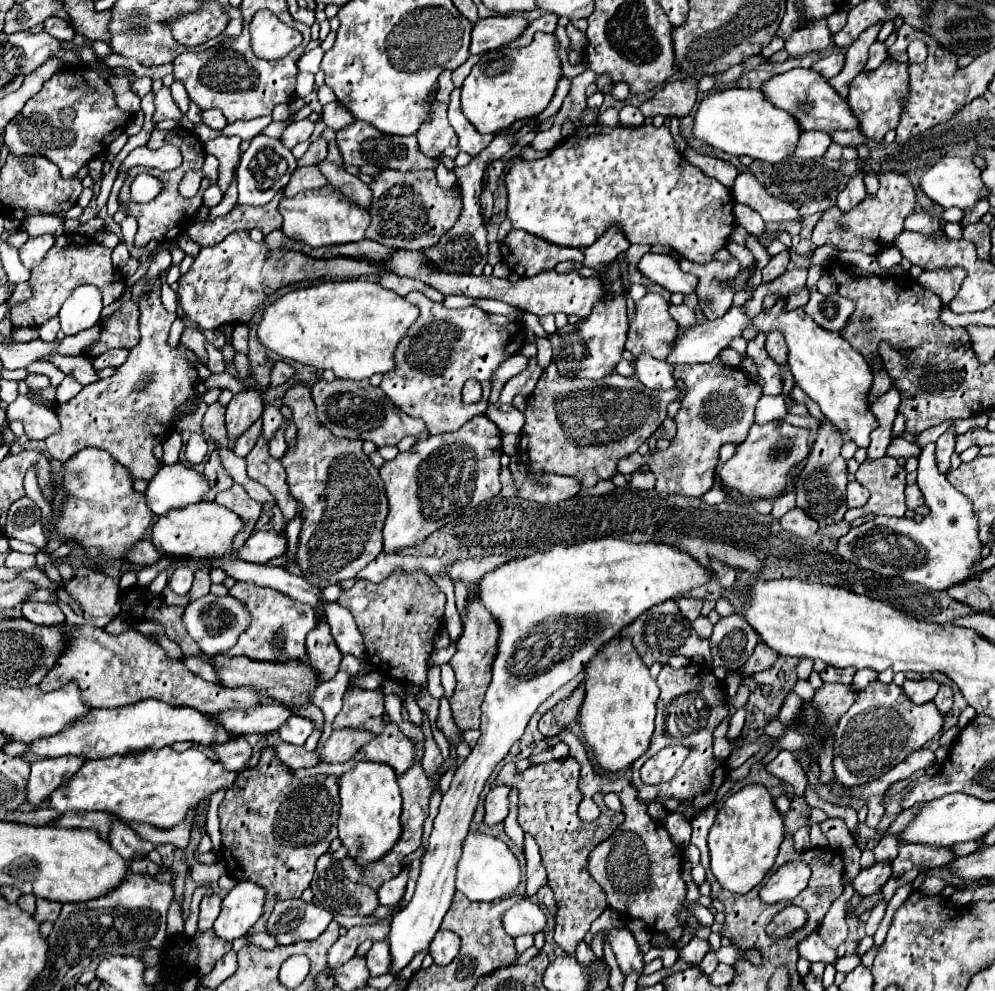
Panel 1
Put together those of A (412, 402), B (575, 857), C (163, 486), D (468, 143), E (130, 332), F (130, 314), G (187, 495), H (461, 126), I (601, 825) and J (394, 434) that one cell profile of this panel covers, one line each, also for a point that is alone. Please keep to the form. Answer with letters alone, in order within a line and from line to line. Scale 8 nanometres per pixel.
A
B I
C G
D H
E F
J

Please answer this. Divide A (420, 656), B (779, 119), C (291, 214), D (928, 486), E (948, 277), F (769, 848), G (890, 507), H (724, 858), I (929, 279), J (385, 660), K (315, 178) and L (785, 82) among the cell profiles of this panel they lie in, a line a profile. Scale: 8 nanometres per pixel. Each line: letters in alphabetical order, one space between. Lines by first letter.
A J
B
C
D
E I
F H
G
K
L

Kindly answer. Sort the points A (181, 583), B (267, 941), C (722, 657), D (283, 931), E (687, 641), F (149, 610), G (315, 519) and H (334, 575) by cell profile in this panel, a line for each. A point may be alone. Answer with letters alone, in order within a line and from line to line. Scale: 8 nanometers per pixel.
A
B
C
D
E
F
G H

